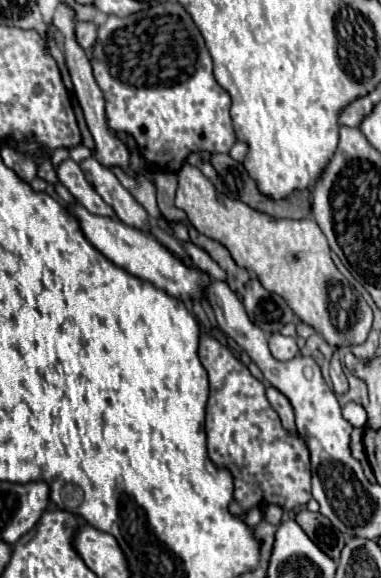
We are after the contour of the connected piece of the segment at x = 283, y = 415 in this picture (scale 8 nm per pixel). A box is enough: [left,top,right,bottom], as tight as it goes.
[267,386,297,434]

